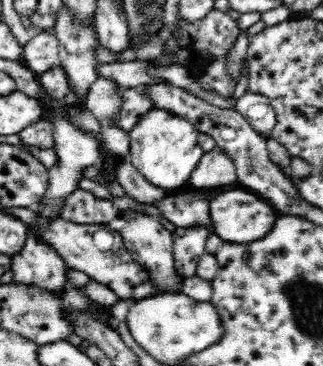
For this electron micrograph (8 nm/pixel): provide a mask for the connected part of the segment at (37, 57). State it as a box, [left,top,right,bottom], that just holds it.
[24,32,60,75]

